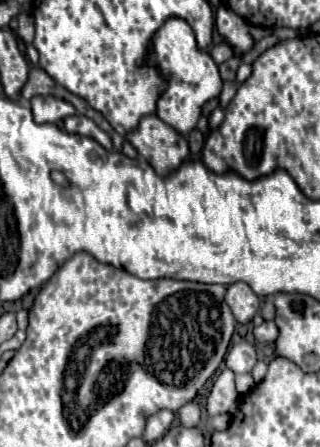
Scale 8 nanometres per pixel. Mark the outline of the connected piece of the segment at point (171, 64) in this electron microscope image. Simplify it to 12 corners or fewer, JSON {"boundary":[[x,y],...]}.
{"boundary":[[169,18],[149,64],[167,90],[157,116],[189,134],[221,92],[217,64],[191,26]]}

